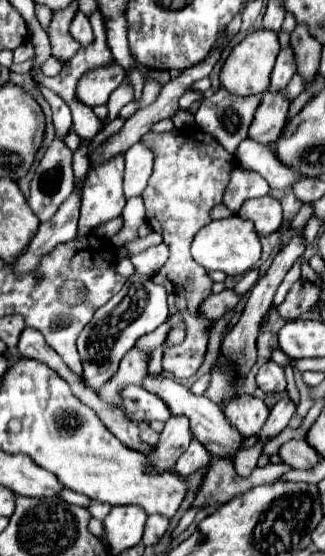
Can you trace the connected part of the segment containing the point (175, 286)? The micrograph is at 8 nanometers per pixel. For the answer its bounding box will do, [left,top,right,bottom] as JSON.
[140,127,236,379]

